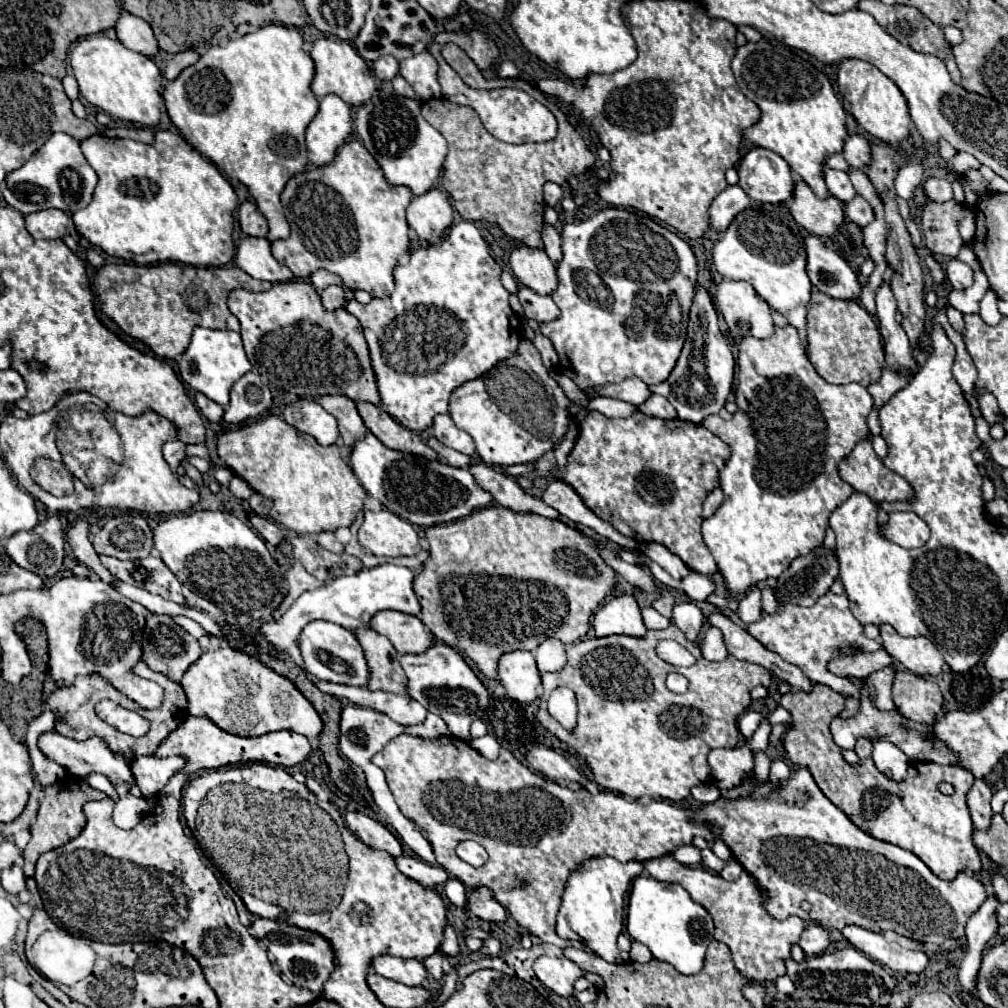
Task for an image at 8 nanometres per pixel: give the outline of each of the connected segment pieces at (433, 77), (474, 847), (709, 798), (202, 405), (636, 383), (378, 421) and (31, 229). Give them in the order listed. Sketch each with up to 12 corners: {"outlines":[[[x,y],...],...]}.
{"outlines":[[[428,51],[400,61],[422,101],[441,96],[438,63]],[[462,841],[456,855],[462,861],[482,867],[486,849],[476,841]],[[700,785],[692,797],[700,803],[714,803],[720,797],[718,787]],[[196,393],[196,405],[210,423],[218,423],[224,407]],[[642,379],[602,387],[598,395],[610,395],[642,405],[652,391]],[[358,403],[366,427],[390,449],[440,459],[422,437],[372,403]],[[44,209],[24,217],[34,239],[62,239],[68,215]]]}

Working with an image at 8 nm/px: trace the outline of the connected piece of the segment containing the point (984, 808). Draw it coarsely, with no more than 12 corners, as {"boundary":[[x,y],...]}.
{"boundary":[[974,781],[966,793],[976,829],[984,831],[994,815],[992,789]]}

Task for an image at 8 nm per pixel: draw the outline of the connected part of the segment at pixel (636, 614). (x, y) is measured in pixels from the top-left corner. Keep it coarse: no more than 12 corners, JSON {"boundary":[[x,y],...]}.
{"boundary":[[636,597],[608,601],[594,615],[596,637],[646,637]]}

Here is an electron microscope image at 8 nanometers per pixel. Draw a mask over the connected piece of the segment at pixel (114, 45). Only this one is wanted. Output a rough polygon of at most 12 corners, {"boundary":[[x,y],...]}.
{"boundary":[[106,35],[70,65],[82,97],[122,121],[160,121],[156,63]]}

